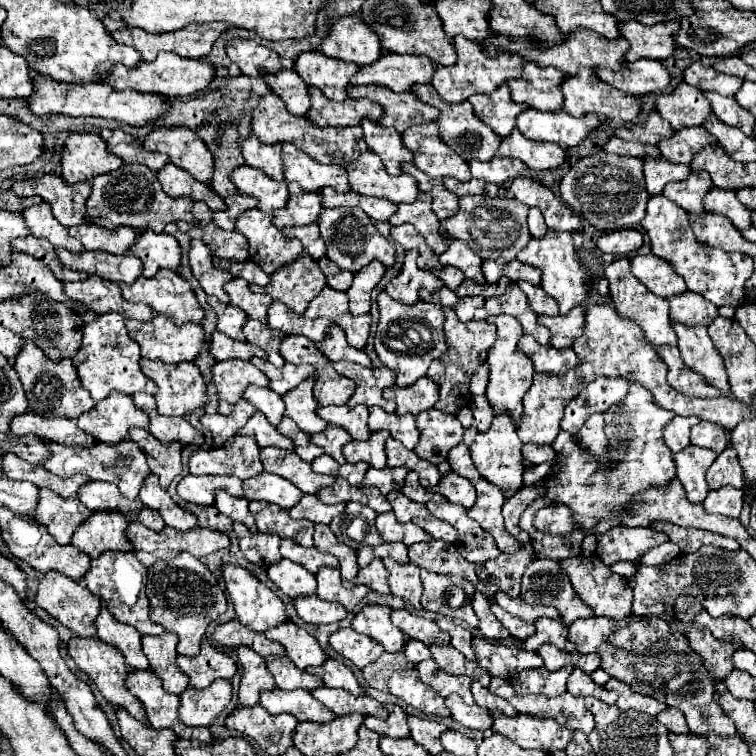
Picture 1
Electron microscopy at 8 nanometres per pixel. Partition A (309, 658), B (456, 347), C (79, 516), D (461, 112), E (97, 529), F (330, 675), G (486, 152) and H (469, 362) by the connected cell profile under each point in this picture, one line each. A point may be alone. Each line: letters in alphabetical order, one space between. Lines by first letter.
A
B H
C
D G
E
F

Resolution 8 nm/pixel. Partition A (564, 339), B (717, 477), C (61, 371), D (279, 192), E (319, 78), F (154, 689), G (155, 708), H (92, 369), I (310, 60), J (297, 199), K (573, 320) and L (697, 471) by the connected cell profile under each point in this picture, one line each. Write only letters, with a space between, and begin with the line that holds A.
A K
B
C
D
E I
F G
H
J
L

